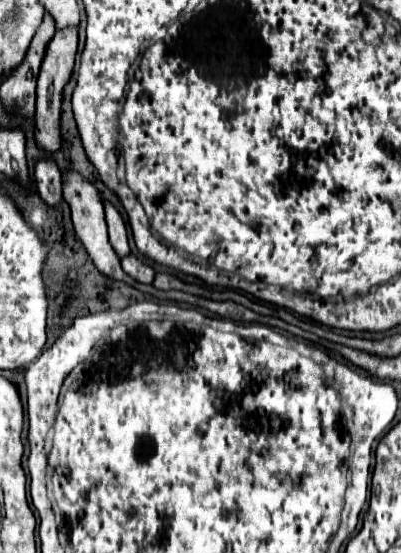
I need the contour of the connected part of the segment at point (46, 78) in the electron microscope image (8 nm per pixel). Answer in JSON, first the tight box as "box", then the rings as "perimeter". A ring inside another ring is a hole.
{"box":[35,27,77,153],"perimeter":[[[65,27],[65,29],[55,31],[53,39],[49,41],[49,45],[45,49],[41,71],[39,71],[39,77],[37,77],[37,103],[35,103],[37,131],[35,131],[35,139],[37,139],[37,145],[41,149],[49,151],[49,153],[53,153],[61,147],[61,135],[59,135],[61,91],[71,77],[73,63],[75,63],[75,53],[77,53],[77,27]]]}

